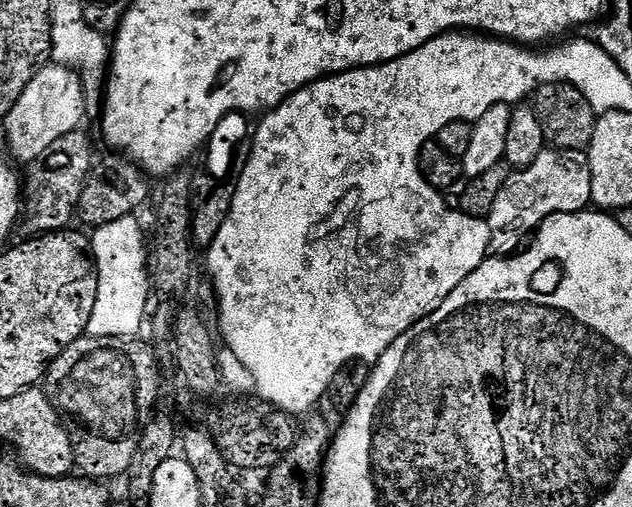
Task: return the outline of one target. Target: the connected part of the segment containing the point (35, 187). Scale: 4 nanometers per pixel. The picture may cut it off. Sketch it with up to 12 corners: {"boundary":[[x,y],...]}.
{"boundary":[[84,129],[58,137],[22,183],[22,227],[62,231],[94,166]]}

